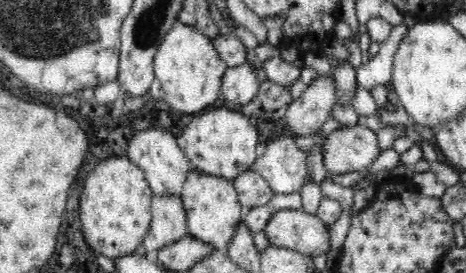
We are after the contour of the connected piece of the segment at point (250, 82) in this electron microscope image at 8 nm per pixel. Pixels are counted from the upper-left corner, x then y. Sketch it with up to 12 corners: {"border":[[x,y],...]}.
{"border":[[248,64],[227,67],[221,101],[245,106],[257,96],[255,71]]}

